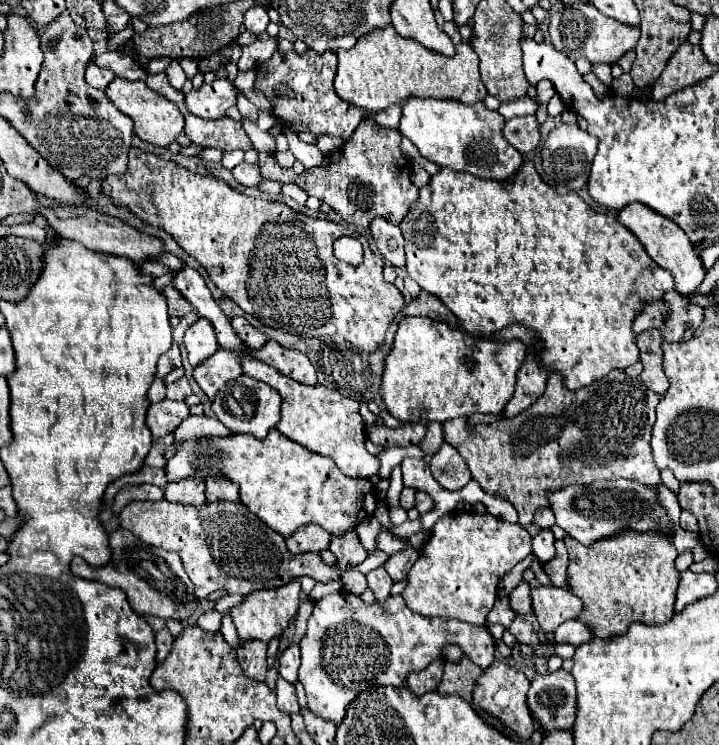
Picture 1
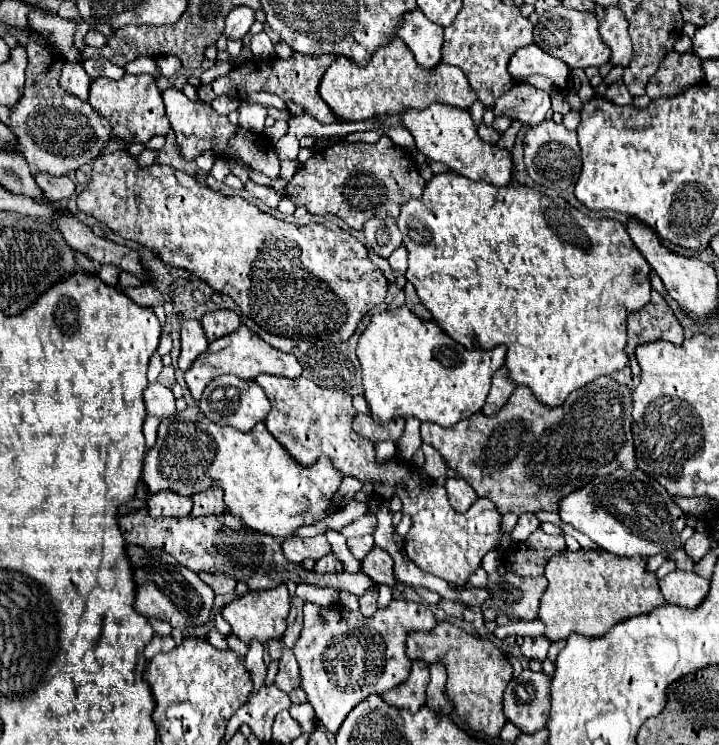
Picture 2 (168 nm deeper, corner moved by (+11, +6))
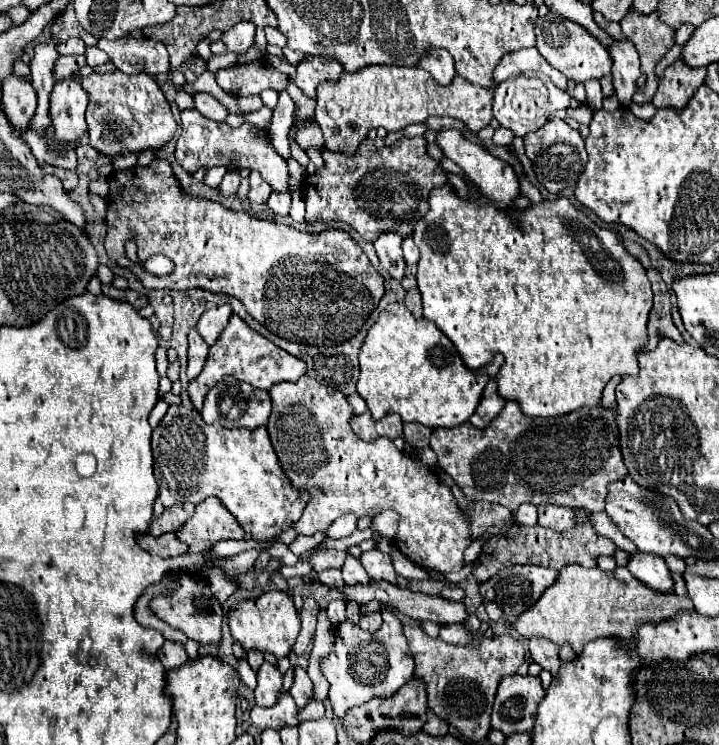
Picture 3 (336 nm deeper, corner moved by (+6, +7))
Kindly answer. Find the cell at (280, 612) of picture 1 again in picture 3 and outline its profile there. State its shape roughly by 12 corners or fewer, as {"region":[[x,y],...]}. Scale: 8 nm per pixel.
{"region":[[285,591],[239,601],[229,611],[245,651],[291,653],[301,629]]}

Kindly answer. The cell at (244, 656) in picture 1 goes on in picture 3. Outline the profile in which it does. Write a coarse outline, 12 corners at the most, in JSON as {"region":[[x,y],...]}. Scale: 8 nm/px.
{"region":[[275,665],[257,671],[255,703],[271,707],[281,695],[283,677]]}

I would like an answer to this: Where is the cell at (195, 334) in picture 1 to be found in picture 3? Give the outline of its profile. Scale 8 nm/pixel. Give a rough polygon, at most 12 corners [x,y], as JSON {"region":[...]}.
{"region":[[189,331],[189,381],[201,373],[209,345]]}

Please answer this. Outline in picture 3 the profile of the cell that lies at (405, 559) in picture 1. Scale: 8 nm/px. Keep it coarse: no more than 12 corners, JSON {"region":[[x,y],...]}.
{"region":[[377,549],[359,557],[375,581],[397,585],[391,557]]}

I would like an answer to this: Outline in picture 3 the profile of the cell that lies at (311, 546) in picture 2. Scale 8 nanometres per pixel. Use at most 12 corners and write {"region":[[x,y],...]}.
{"region":[[315,551],[311,567],[319,573],[341,569],[347,551]]}

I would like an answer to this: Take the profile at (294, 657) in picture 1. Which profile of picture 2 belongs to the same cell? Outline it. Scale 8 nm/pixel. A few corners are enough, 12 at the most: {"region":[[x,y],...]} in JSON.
{"region":[[290,648],[280,656],[276,686],[290,692],[300,686],[298,662]]}

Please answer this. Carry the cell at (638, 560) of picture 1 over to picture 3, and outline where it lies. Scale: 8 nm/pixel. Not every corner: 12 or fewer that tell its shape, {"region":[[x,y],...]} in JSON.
{"region":[[569,565],[515,621],[581,653],[695,611],[627,567]]}

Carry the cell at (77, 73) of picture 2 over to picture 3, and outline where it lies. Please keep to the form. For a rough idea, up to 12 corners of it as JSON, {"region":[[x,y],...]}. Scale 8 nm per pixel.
{"region":[[75,75],[51,93],[51,127],[59,143],[87,133],[89,95]]}

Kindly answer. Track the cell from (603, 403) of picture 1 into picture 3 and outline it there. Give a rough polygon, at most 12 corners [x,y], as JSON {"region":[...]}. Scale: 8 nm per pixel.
{"region":[[603,405],[433,429],[469,501],[603,511],[627,475]]}

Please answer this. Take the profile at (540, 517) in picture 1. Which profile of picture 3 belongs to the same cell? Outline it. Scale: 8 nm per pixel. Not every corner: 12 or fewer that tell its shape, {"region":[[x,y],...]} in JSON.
{"region":[[631,555],[627,567],[653,591],[673,593],[661,557]]}

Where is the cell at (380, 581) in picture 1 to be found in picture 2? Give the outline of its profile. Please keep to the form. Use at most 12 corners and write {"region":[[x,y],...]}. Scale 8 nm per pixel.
{"region":[[370,590],[360,598],[360,612],[372,616],[378,608],[378,592]]}

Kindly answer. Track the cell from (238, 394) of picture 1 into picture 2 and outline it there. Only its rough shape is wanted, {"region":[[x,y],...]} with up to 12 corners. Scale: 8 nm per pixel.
{"region":[[214,378],[200,410],[218,426],[250,432],[270,400],[254,380]]}

